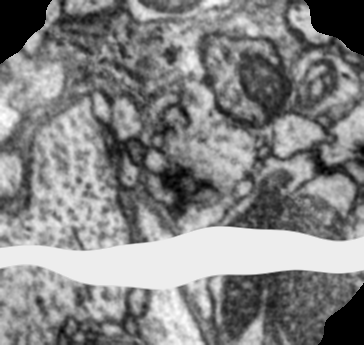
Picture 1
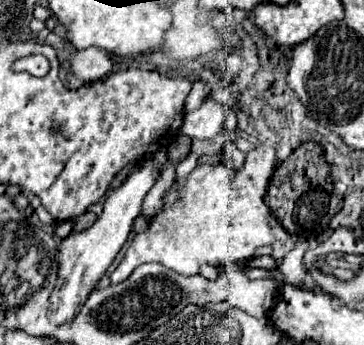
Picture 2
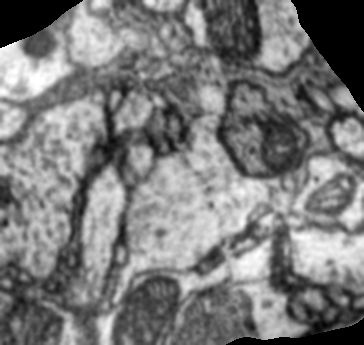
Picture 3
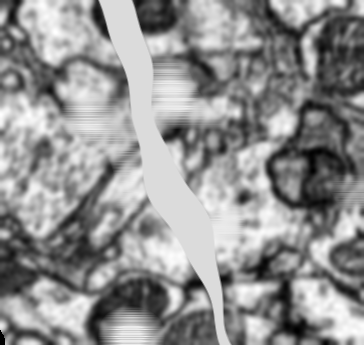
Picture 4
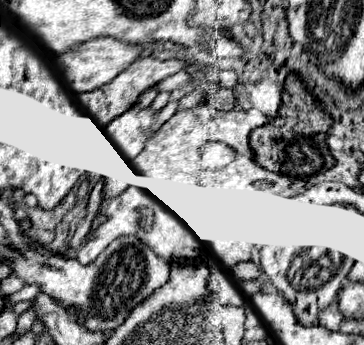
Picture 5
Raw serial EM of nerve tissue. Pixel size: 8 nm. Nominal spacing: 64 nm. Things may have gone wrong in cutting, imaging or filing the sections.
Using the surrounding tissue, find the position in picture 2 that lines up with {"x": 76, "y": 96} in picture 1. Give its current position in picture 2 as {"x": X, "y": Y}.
{"x": 186, "y": 75}

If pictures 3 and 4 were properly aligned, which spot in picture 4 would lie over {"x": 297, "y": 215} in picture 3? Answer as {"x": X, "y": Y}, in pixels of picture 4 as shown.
{"x": 315, "y": 262}

